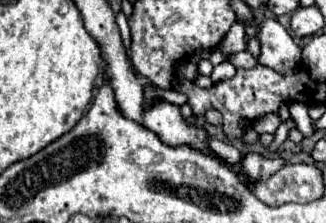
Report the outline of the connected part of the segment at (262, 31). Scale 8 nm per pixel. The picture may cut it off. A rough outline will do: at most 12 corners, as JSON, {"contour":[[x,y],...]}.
{"contour":[[275,18],[257,24],[259,64],[299,68],[301,48]]}

